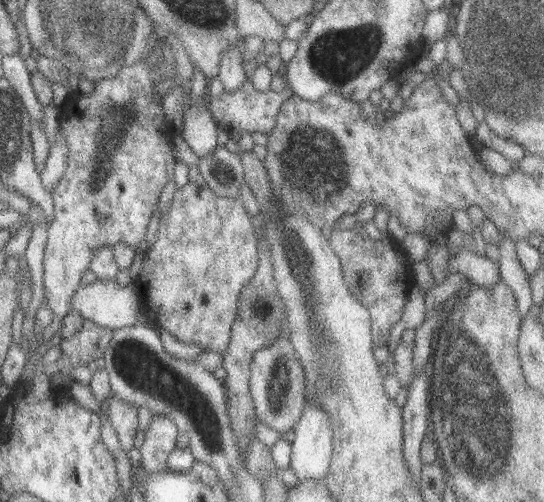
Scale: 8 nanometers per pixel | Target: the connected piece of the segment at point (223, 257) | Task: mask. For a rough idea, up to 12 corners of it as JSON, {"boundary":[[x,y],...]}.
{"boundary":[[191,183],[132,283],[179,343],[222,354],[258,253],[240,199]]}

